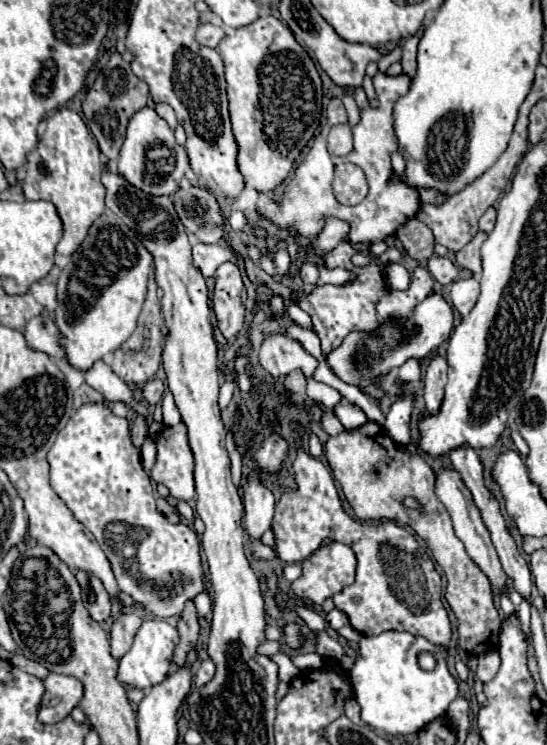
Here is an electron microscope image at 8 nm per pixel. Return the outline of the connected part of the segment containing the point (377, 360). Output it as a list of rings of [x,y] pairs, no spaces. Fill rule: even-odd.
[[[432,292],[414,308],[410,318],[380,322],[380,328],[372,334],[366,332],[348,334],[342,346],[330,352],[328,364],[332,366],[334,374],[340,380],[360,386],[362,382],[372,380],[376,376],[386,376],[390,368],[404,364],[406,358],[428,358],[444,340],[450,338],[452,326],[454,326],[452,306],[440,294]]]

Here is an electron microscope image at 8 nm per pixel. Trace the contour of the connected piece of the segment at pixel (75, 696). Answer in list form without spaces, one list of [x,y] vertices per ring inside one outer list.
[[[50,674],[44,680],[46,686],[46,696],[42,700],[46,708],[40,708],[38,712],[38,720],[44,724],[52,724],[52,722],[60,722],[66,716],[70,716],[70,712],[78,706],[80,698],[82,698],[82,682],[74,676],[64,676],[64,674]]]

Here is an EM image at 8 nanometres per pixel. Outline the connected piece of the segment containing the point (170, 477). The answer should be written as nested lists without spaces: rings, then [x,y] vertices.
[[[166,426],[156,436],[158,458],[150,472],[156,484],[164,484],[176,500],[194,498],[194,458],[186,438],[186,426]]]

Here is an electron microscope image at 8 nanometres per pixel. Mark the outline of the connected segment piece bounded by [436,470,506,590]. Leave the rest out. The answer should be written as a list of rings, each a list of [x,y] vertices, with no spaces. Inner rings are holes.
[[[444,470],[444,472],[440,472],[440,474],[436,476],[436,494],[438,494],[438,500],[446,506],[448,514],[450,514],[450,518],[452,518],[452,524],[454,524],[454,532],[456,532],[456,536],[464,542],[470,558],[482,568],[482,572],[488,576],[488,580],[492,582],[492,586],[494,586],[496,590],[504,588],[504,584],[506,584],[506,574],[504,574],[504,570],[502,570],[502,566],[500,566],[500,560],[498,560],[496,550],[494,550],[494,546],[492,546],[490,534],[488,534],[486,526],[482,524],[480,512],[478,512],[478,508],[474,506],[468,488],[466,488],[464,482],[460,480],[460,474],[458,474],[456,470]]]

